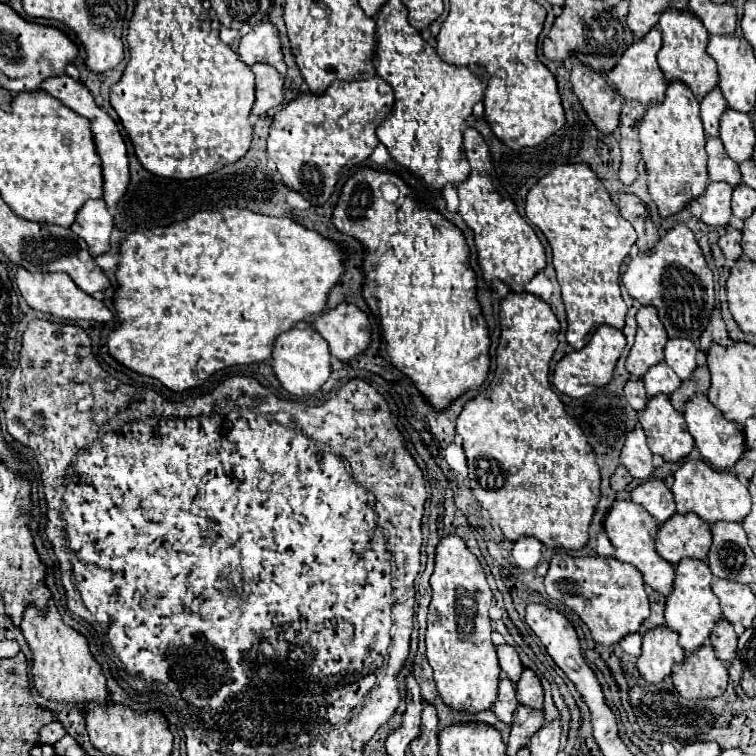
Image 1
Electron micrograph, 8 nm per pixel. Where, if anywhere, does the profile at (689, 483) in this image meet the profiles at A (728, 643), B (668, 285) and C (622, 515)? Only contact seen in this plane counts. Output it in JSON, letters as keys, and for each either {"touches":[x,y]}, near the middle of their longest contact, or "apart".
{"A":"apart","B":"apart","C":"apart"}

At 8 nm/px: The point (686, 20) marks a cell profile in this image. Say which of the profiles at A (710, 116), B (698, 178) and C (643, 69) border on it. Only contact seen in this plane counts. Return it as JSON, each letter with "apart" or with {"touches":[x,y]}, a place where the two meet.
{"A":{"touches":[708,93]},"B":{"touches":[687,87]},"C":{"touches":[657,58]}}

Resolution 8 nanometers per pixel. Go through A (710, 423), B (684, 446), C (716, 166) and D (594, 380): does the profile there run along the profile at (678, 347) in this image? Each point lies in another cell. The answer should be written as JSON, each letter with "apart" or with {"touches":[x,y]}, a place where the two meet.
{"A":"apart","B":"apart","C":"apart","D":"apart"}

